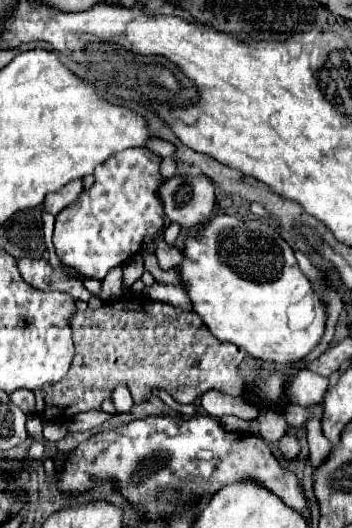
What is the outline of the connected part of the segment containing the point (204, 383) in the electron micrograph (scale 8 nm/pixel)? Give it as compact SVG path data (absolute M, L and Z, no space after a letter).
M126 293L114 299L114 303L102 303L100 309L76 311L70 319L70 327L76 347L70 371L58 383L34 391L36 415L44 421L70 421L78 413L100 409L102 401L112 395L120 381L128 383L134 403L150 399L154 385L166 389L178 403L192 403L196 397L210 389L226 391L228 395L242 395L244 381L236 369L246 357L246 351L234 347L232 343L218 341L200 321L200 317L194 315L194 311L182 311L168 303L154 301L146 293Z

